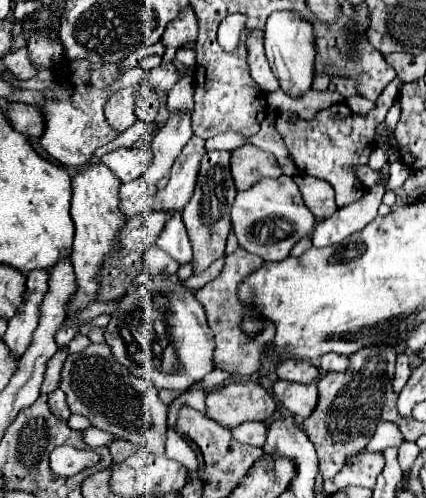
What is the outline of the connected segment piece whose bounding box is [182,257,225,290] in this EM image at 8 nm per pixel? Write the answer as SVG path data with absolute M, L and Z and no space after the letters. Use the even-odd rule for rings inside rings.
M224 257L219 258L214 263L212 263L208 269L204 270L199 274L194 274L186 281L183 281L182 285L193 290L197 290L203 287L208 282L214 280L219 276L220 272L223 269L224 263L225 258Z

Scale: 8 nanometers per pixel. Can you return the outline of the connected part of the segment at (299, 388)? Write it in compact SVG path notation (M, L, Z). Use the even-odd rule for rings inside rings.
M276 381L274 385L276 399L296 417L308 419L312 409L316 409L316 383L290 383L290 381Z

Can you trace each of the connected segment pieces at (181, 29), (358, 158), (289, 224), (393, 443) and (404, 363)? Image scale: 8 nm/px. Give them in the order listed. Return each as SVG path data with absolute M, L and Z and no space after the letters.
M188 7L184 9L184 13L180 13L180 17L176 17L176 21L170 21L166 25L166 31L162 35L162 41L166 45L164 63L174 59L174 53L180 45L184 45L186 41L196 41L196 35L198 35L196 15L192 13L192 7Z
M394 79L378 97L378 109L368 115L356 115L350 107L336 105L318 111L312 119L302 119L290 113L280 113L276 119L276 131L282 135L294 163L308 175L328 181L336 191L336 205L348 205L358 201L364 195L364 185L356 181L354 169L368 163L368 157L374 147L374 127L386 119L386 113L392 101L398 97L402 81Z
M280 175L278 179L264 179L252 185L252 189L238 191L230 217L238 245L248 253L256 253L264 261L286 259L296 241L310 235L314 229L314 215L304 205L298 185L288 175Z
M382 423L364 451L384 451L388 447L400 447L404 441L400 429L392 423Z
M400 353L398 363L396 363L396 377L394 377L394 391L400 393L402 385L410 379L410 367L408 367L408 355Z

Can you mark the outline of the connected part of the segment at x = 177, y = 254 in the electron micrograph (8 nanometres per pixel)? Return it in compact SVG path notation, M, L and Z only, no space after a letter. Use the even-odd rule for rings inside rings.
M174 213L174 217L166 221L160 237L156 239L156 245L170 253L180 265L192 261L192 245L188 241L180 213Z

